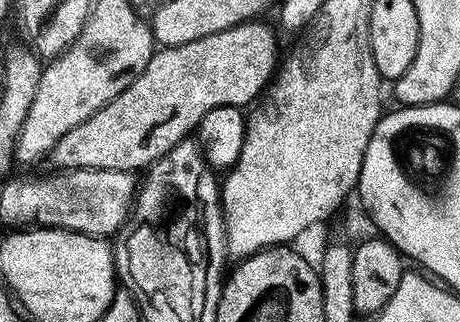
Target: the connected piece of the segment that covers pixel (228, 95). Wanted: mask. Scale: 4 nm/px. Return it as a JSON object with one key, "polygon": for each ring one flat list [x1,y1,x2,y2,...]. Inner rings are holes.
{"polygon":[[261,22,236,24,186,44,154,51,145,68,115,99,55,142,52,167,136,173,137,168,148,169,160,156,166,156,211,110,252,105,274,75,279,58,276,34,257,23]]}

